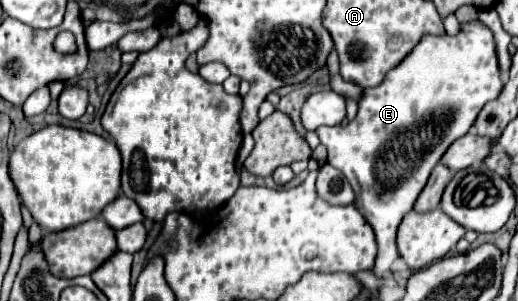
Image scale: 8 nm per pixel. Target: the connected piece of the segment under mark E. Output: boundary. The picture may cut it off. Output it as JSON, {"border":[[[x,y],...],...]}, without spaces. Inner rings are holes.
{"border":[[[482,22],[462,24],[458,36],[426,36],[376,88],[366,88],[358,104],[358,114],[346,126],[320,126],[316,130],[320,142],[328,148],[328,164],[338,168],[350,182],[356,198],[354,206],[368,220],[376,234],[378,256],[374,262],[374,276],[382,278],[394,260],[400,258],[396,246],[396,230],[402,218],[412,210],[422,192],[432,168],[438,164],[446,148],[464,136],[486,102],[496,98],[502,90],[500,70],[496,60],[496,46],[490,28]]]}

